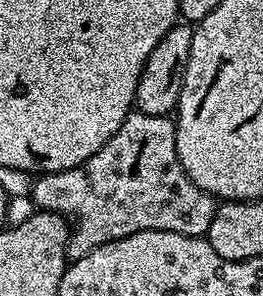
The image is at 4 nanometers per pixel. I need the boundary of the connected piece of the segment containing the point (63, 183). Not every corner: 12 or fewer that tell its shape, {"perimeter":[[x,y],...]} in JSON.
{"perimeter":[[134,109],[29,199],[73,220],[71,261],[142,231],[206,236],[215,196],[174,122]]}

